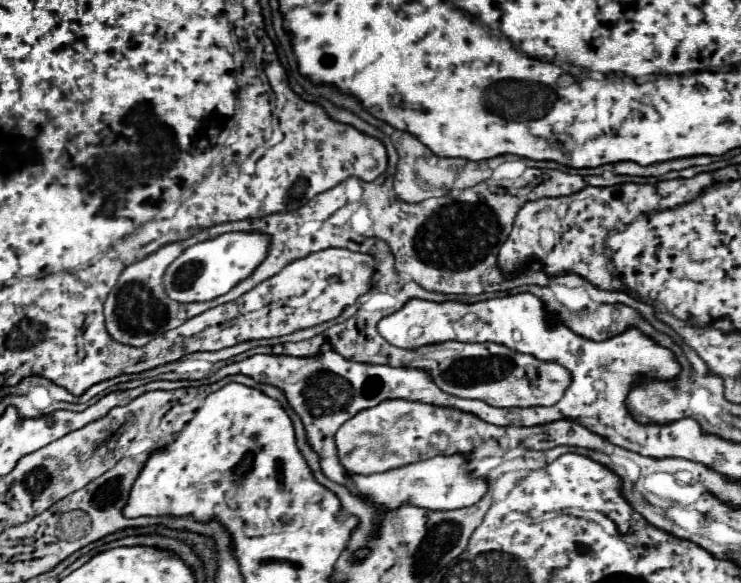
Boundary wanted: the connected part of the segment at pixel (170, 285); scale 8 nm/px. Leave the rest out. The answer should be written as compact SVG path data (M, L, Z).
M230 231L214 239L196 243L188 247L178 259L174 259L166 269L164 273L166 293L170 295L170 299L180 303L216 299L256 271L256 267L264 261L264 257L268 257L270 243L272 237L268 237L268 233L256 231Z

